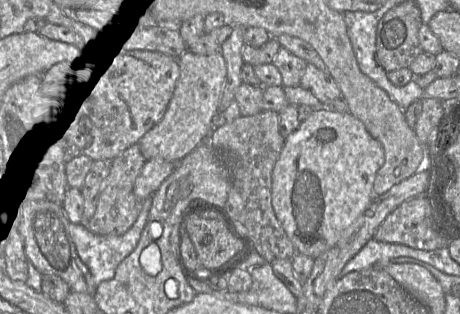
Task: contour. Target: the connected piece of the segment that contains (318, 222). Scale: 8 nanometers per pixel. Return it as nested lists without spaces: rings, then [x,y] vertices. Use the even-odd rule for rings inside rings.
[[[314,110],[307,119],[300,123],[297,130],[285,138],[283,149],[272,173],[272,206],[279,223],[293,243],[297,253],[310,256],[315,260],[338,243],[343,232],[365,212],[372,200],[377,197],[373,192],[373,183],[377,171],[383,166],[384,162],[385,154],[382,144],[373,138],[367,131],[365,125],[350,112],[342,113],[328,110]]]

